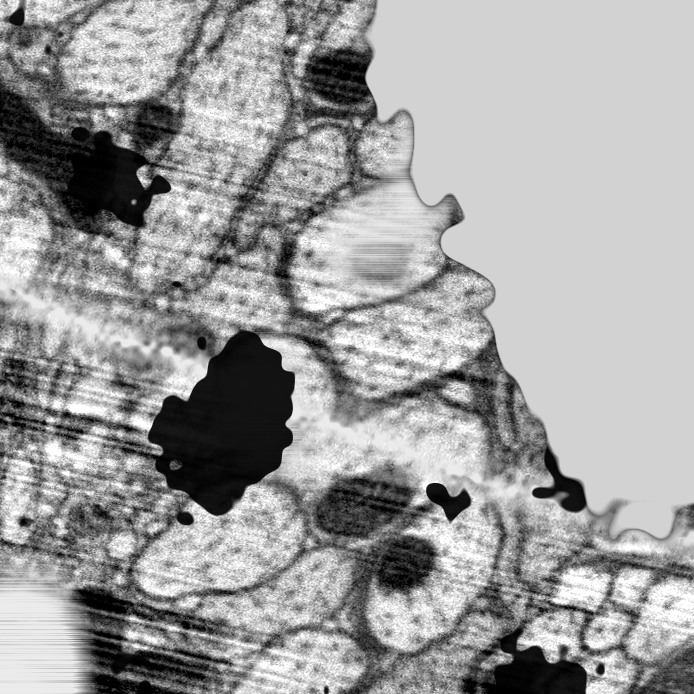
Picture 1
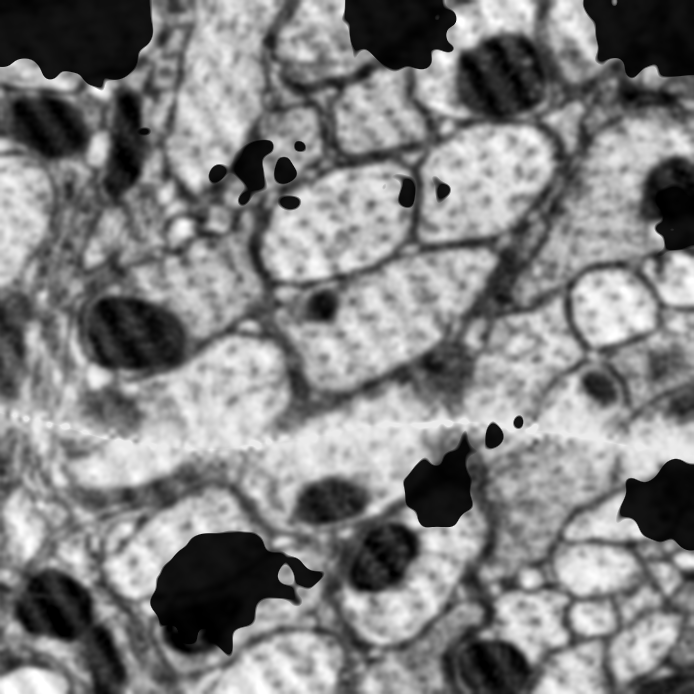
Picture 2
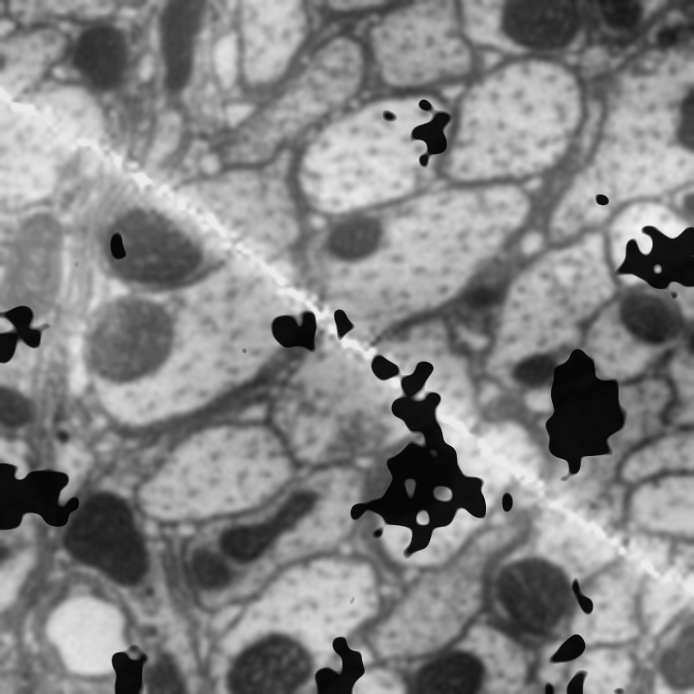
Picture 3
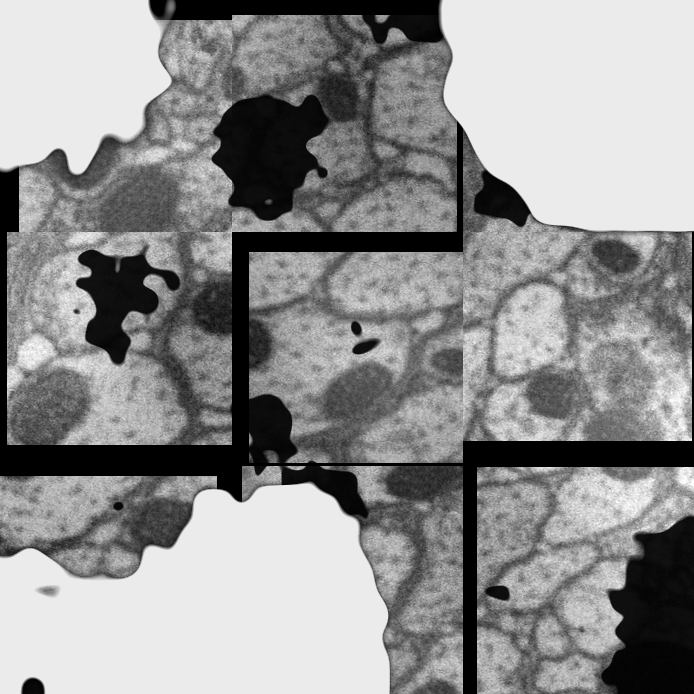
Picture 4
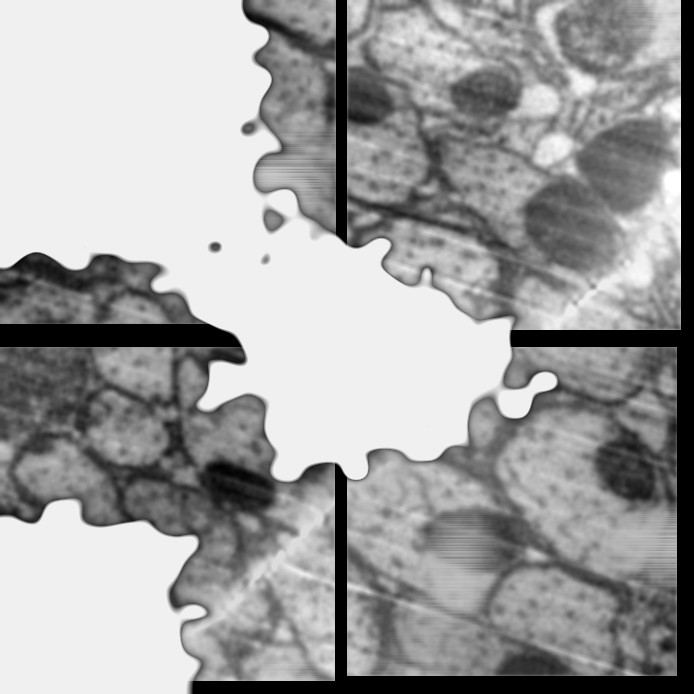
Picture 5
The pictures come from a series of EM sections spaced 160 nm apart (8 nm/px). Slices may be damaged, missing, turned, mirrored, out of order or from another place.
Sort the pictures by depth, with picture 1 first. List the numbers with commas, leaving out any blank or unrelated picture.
1, 2, 3, 4, 5

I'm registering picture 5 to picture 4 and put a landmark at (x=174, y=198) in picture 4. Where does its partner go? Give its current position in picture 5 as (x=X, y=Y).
(x=525, y=218)

